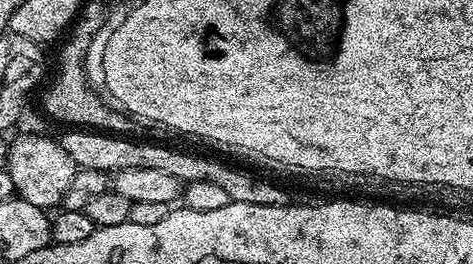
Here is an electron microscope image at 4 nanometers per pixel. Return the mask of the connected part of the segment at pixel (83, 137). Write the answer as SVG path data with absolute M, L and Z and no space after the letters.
M65 129L59 135L63 149L67 149L67 157L77 163L78 168L87 171L104 171L116 173L123 169L163 169L163 173L171 173L171 177L194 183L195 181L211 181L219 185L234 203L247 205L279 205L286 206L291 196L281 187L252 175L249 171L240 171L237 167L228 167L217 159L208 159L205 155L192 155L189 151L180 151L177 147L164 147L161 143L136 143L136 138L126 137L121 133L98 133L93 129Z

